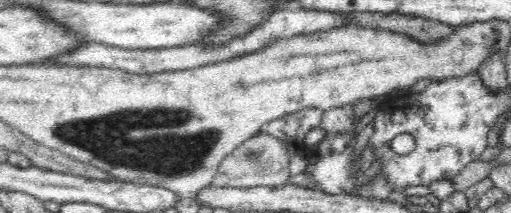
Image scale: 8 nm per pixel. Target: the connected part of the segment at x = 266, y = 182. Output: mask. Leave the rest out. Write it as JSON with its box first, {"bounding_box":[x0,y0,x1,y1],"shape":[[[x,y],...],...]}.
{"bounding_box":[210,131,293,188],"shape":[[[266,131],[249,138],[242,146],[228,154],[219,165],[217,174],[210,185],[215,187],[251,188],[251,187],[278,187],[287,185],[293,177],[289,172],[289,153],[287,146],[271,136]]]}

